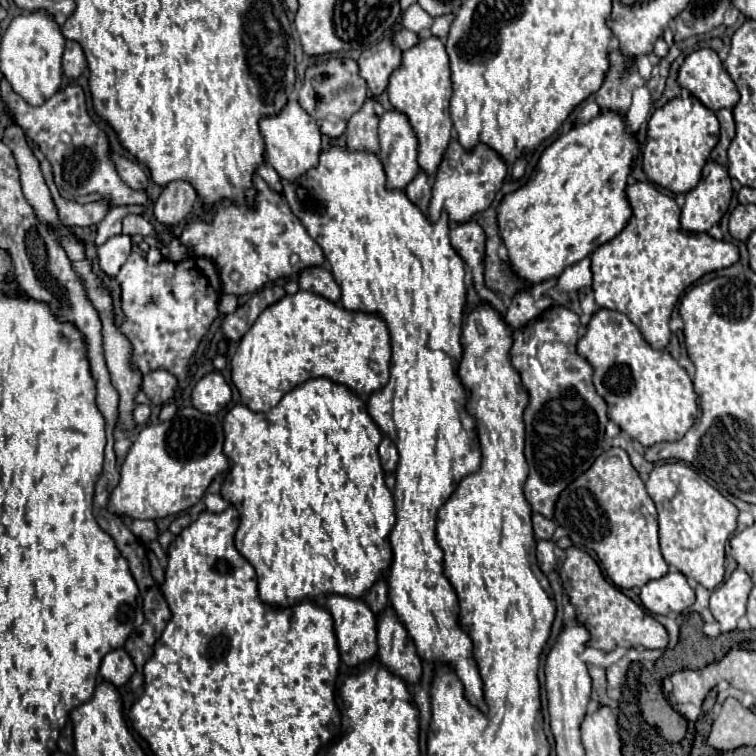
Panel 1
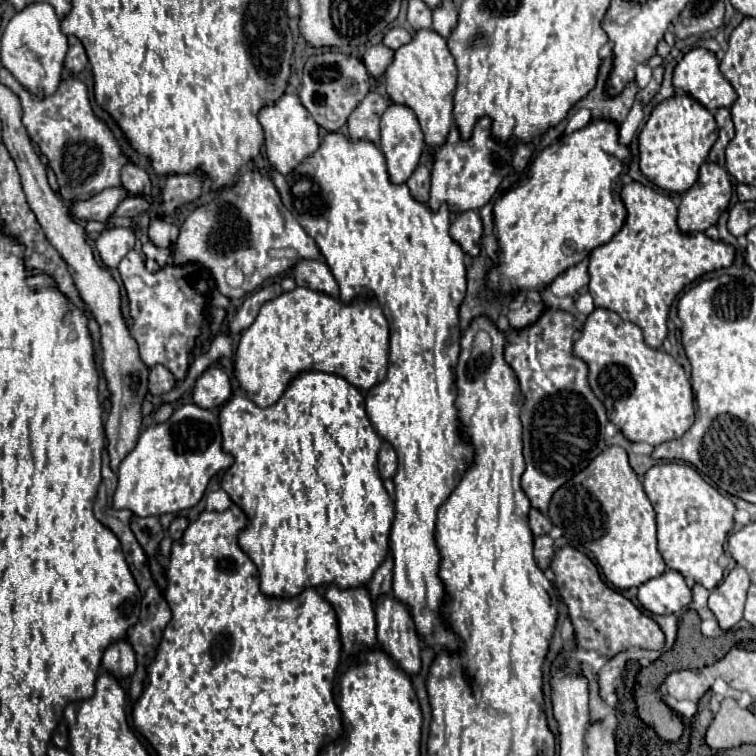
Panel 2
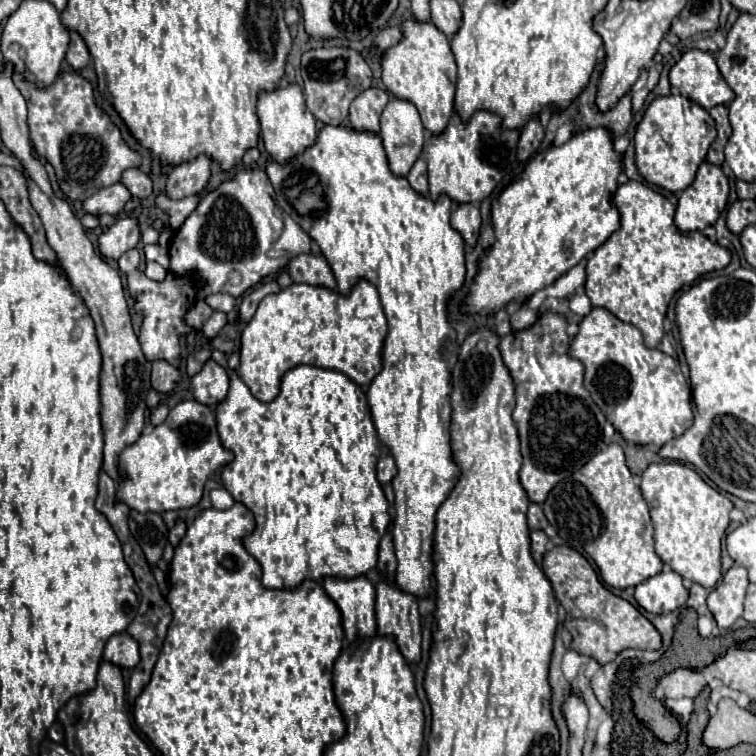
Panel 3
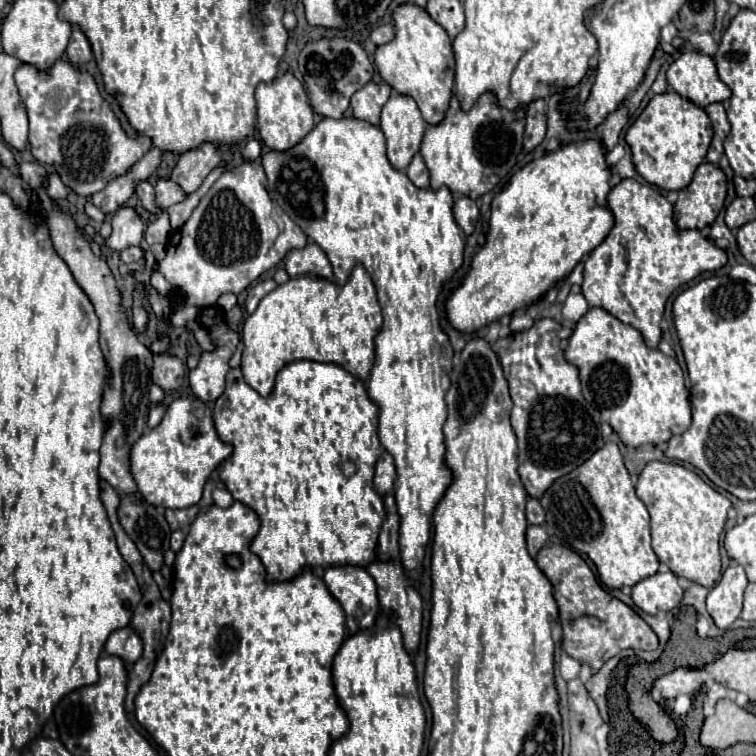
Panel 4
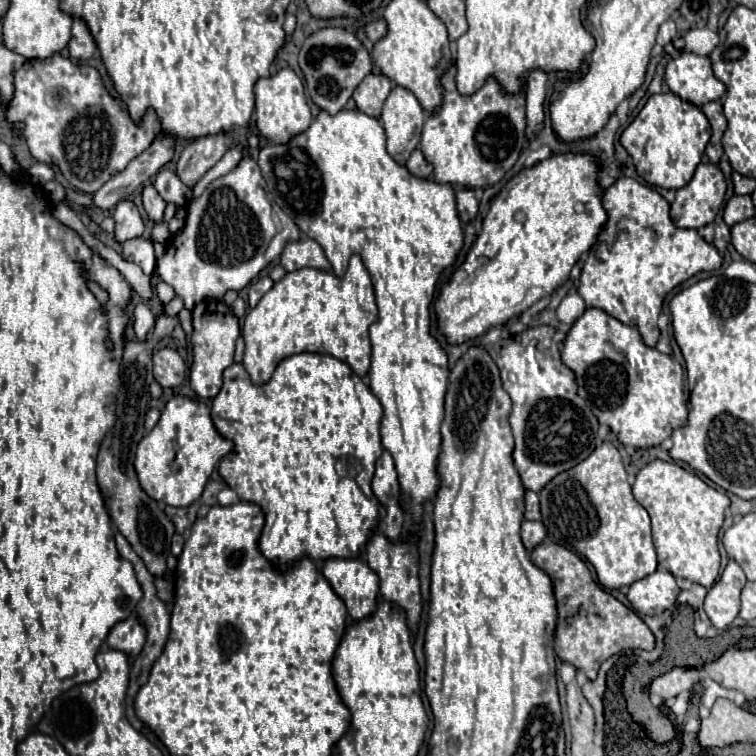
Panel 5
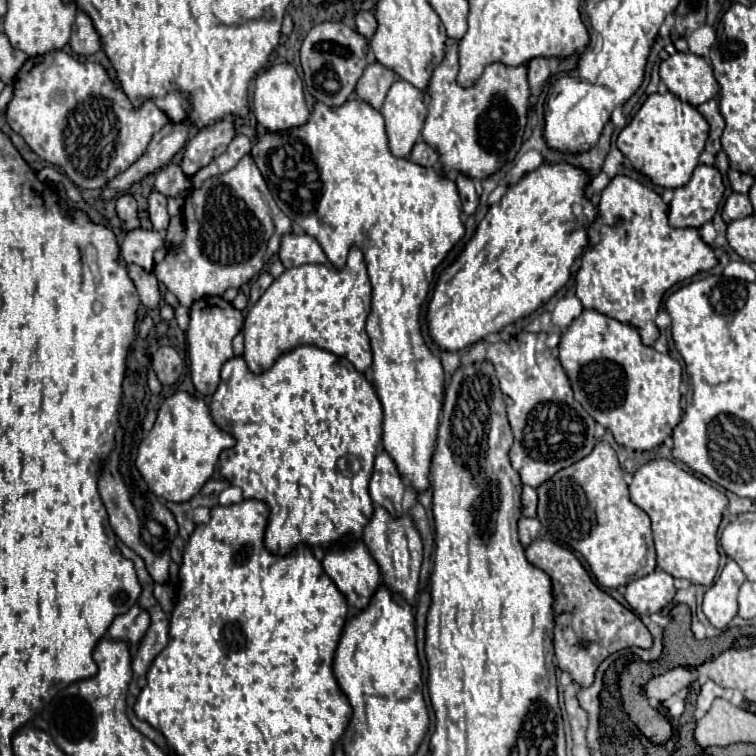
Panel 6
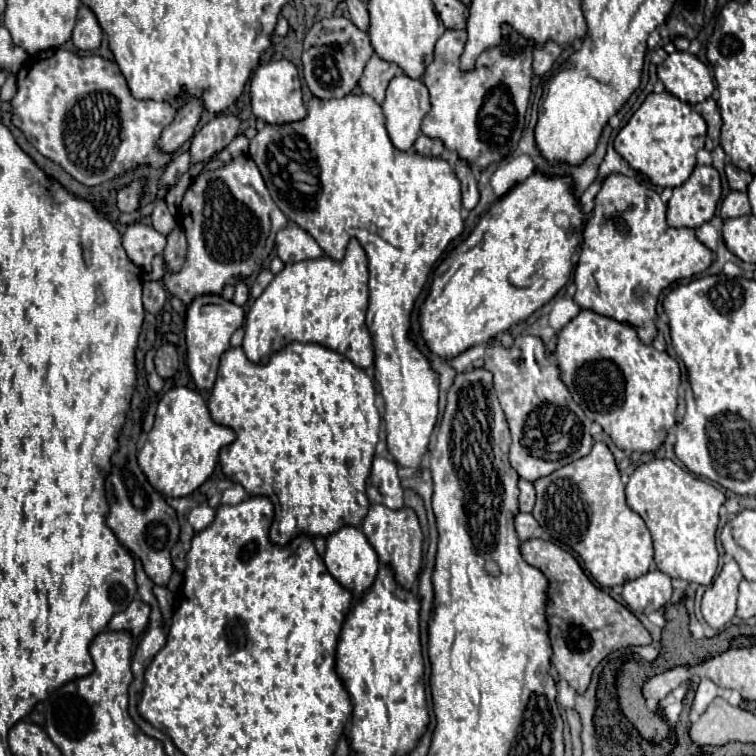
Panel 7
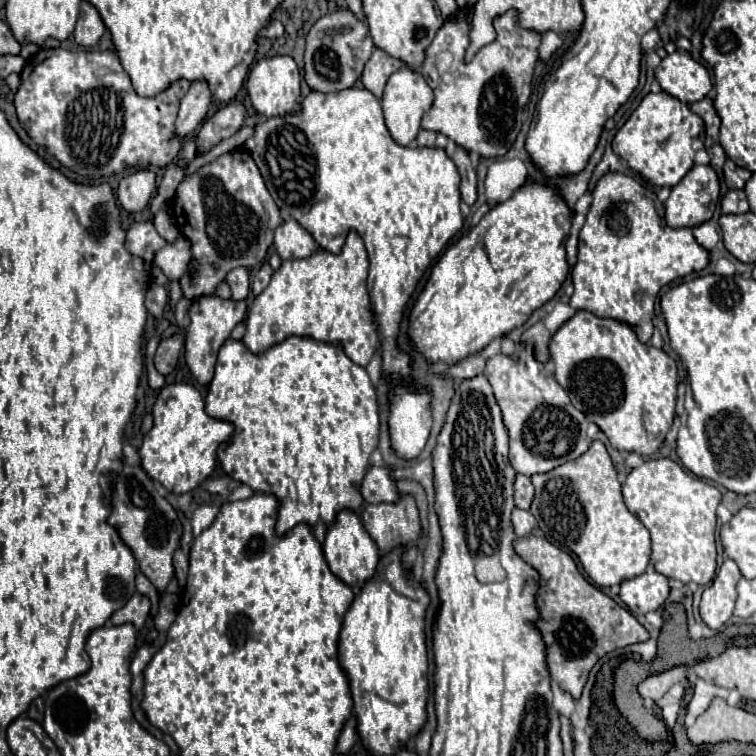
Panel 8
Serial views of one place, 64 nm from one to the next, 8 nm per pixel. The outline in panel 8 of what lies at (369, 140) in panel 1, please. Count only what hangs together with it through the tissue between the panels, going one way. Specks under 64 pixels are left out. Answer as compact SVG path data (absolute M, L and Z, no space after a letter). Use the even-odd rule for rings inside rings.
M374 50L372 58L368 60L368 64L364 66L364 72L362 72L362 84L364 88L368 88L376 98L382 98L382 92L384 92L384 86L388 82L388 78L398 72L404 64L392 56L388 56L386 52L382 50Z

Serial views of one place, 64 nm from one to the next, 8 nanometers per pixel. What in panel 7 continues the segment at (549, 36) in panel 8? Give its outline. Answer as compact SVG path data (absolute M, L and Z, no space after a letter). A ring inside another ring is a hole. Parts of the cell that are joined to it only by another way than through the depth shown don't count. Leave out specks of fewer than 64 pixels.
M546 42L542 48L538 48L532 56L534 56L534 62L532 62L532 72L534 72L534 76L544 76L550 68L552 68L552 64L554 64L554 60L560 56L560 46L558 44L554 44L554 42Z

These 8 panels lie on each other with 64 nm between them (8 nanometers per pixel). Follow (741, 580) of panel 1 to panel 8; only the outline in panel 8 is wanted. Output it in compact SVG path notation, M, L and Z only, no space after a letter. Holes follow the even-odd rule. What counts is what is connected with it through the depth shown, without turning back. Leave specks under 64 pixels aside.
M728 558L720 566L712 584L704 588L700 602L700 616L710 628L720 630L730 620L736 602L736 584L740 578L742 574L736 562Z

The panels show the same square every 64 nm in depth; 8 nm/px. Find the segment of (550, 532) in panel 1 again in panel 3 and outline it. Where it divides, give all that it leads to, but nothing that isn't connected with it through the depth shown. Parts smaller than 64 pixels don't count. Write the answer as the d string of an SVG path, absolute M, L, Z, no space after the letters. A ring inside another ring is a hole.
M530 504L530 508L528 508L528 526L530 526L530 530L546 530L546 526L548 526L548 520L538 504Z

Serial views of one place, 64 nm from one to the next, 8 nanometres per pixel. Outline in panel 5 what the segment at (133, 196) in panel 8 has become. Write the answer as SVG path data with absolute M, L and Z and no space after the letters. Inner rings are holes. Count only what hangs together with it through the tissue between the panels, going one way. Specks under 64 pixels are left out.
M128 200L120 202L114 208L114 222L116 222L114 240L118 244L124 244L124 240L132 240L132 238L144 234L144 222L142 222L134 202L128 202Z

